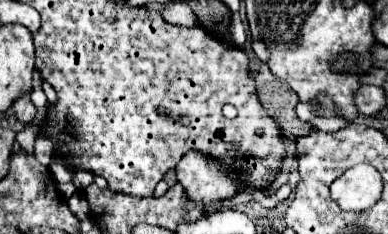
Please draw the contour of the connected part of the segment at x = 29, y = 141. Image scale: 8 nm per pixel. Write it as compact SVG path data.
M30 125L30 127L26 127L24 131L20 131L18 135L16 135L16 141L20 143L20 147L26 151L26 153L34 153L34 137L36 137L36 127L34 125Z

